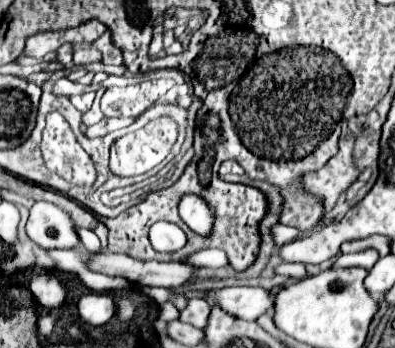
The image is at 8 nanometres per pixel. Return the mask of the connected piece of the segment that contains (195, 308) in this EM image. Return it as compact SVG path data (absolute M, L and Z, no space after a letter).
M187 299L187 307L179 311L179 319L183 323L191 323L197 329L205 327L205 319L209 317L209 305L203 299Z

